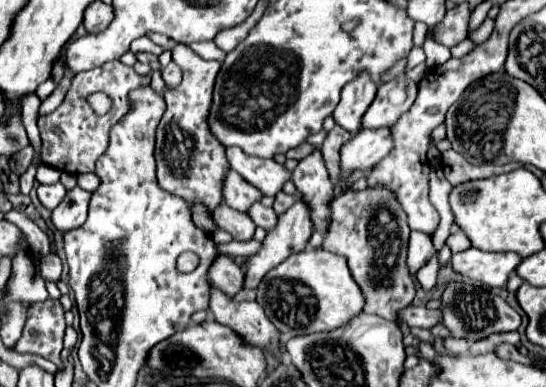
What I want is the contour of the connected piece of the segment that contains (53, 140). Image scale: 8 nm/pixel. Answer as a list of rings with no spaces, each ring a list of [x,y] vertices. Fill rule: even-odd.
[[[111,61],[105,63],[97,69],[91,71],[83,71],[77,73],[73,77],[71,89],[65,95],[65,101],[61,103],[61,107],[57,111],[53,111],[51,115],[39,117],[39,131],[41,131],[41,161],[49,167],[55,167],[59,171],[65,173],[91,173],[95,169],[95,161],[99,159],[99,155],[107,149],[109,143],[109,129],[127,113],[129,109],[129,101],[127,95],[131,89],[141,87],[149,83],[149,75],[141,77],[137,75],[131,67],[123,65],[121,61]],[[103,91],[111,97],[113,107],[107,115],[97,115],[93,111],[93,107],[87,103],[87,97]]]

